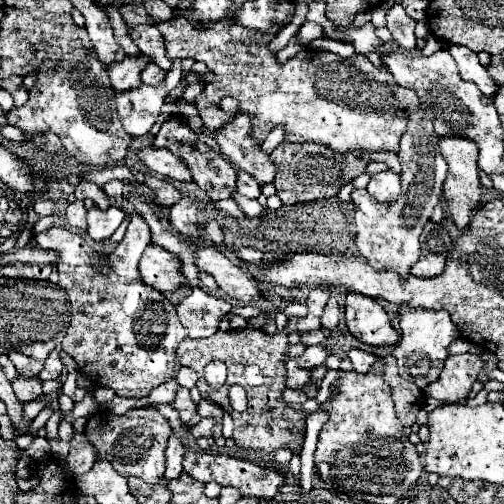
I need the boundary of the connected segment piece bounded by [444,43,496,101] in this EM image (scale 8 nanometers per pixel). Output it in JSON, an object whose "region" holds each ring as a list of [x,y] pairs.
{"region":[[[444,43],[444,47],[448,49],[448,53],[454,57],[454,61],[458,63],[458,71],[460,71],[460,77],[464,81],[472,81],[478,85],[478,89],[484,93],[484,97],[488,101],[494,99],[494,93],[496,93],[496,83],[490,79],[490,75],[486,73],[486,69],[480,65],[478,61],[478,55],[474,55],[468,47],[464,45],[450,45],[450,43]]]}

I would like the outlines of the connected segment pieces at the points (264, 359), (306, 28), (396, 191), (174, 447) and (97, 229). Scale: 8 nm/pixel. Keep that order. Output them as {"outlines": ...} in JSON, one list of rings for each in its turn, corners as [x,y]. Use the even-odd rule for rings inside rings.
{"outlines":[[[[240,329],[240,331],[216,331],[206,339],[184,339],[176,349],[176,357],[184,367],[192,367],[198,373],[196,387],[200,389],[204,399],[210,399],[218,405],[230,405],[228,389],[238,383],[248,393],[248,409],[244,413],[232,411],[236,429],[234,441],[238,447],[278,453],[280,449],[290,449],[294,455],[302,453],[304,445],[304,429],[306,429],[306,413],[292,409],[284,399],[282,391],[286,389],[286,353],[288,353],[288,333],[276,331],[274,335],[264,333],[262,329]],[[220,359],[228,365],[228,379],[222,387],[212,389],[204,379],[206,363]],[[248,425],[248,429],[244,429]]],[[[306,21],[306,23],[302,25],[302,33],[298,35],[298,41],[300,41],[302,45],[306,45],[306,43],[310,43],[312,39],[318,39],[318,37],[324,37],[322,27],[320,27],[318,23],[310,23],[310,21]]],[[[392,169],[374,173],[366,189],[378,201],[396,201],[400,195],[400,175]]],[[[170,435],[168,439],[168,449],[166,449],[166,479],[176,479],[182,473],[182,455],[184,455],[184,445],[176,435]]],[[[112,205],[108,211],[92,207],[88,211],[88,235],[98,243],[106,241],[122,221],[124,221],[124,211],[116,205]]]]}

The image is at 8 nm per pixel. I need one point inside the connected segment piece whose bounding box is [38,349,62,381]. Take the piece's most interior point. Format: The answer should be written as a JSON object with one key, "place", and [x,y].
{"place":[52,366]}

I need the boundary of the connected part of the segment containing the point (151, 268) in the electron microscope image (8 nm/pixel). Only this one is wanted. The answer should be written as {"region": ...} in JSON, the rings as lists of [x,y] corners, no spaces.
{"region":[[[154,243],[144,249],[138,271],[142,281],[158,291],[174,291],[184,285],[184,277],[180,275],[180,259]]]}

